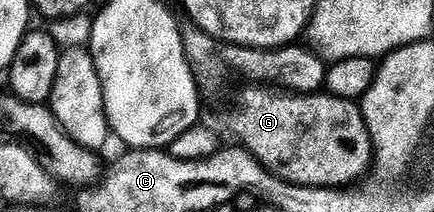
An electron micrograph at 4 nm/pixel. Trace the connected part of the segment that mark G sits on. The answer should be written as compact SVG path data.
M209 66L198 69L195 75L200 97L213 105L218 124L278 182L345 188L370 169L373 137L354 99L337 98L328 92L278 92L265 84L245 84L242 90L232 90L225 86L224 76Z

